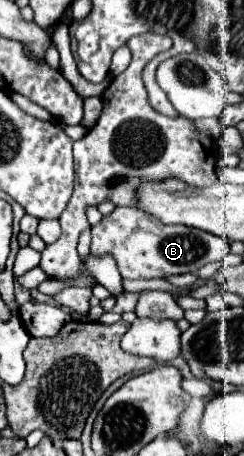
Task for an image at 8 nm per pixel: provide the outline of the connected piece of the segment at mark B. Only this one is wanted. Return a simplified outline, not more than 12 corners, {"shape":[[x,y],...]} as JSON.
{"shape":[[116,206],[92,228],[90,256],[122,278],[198,272],[228,242]]}

